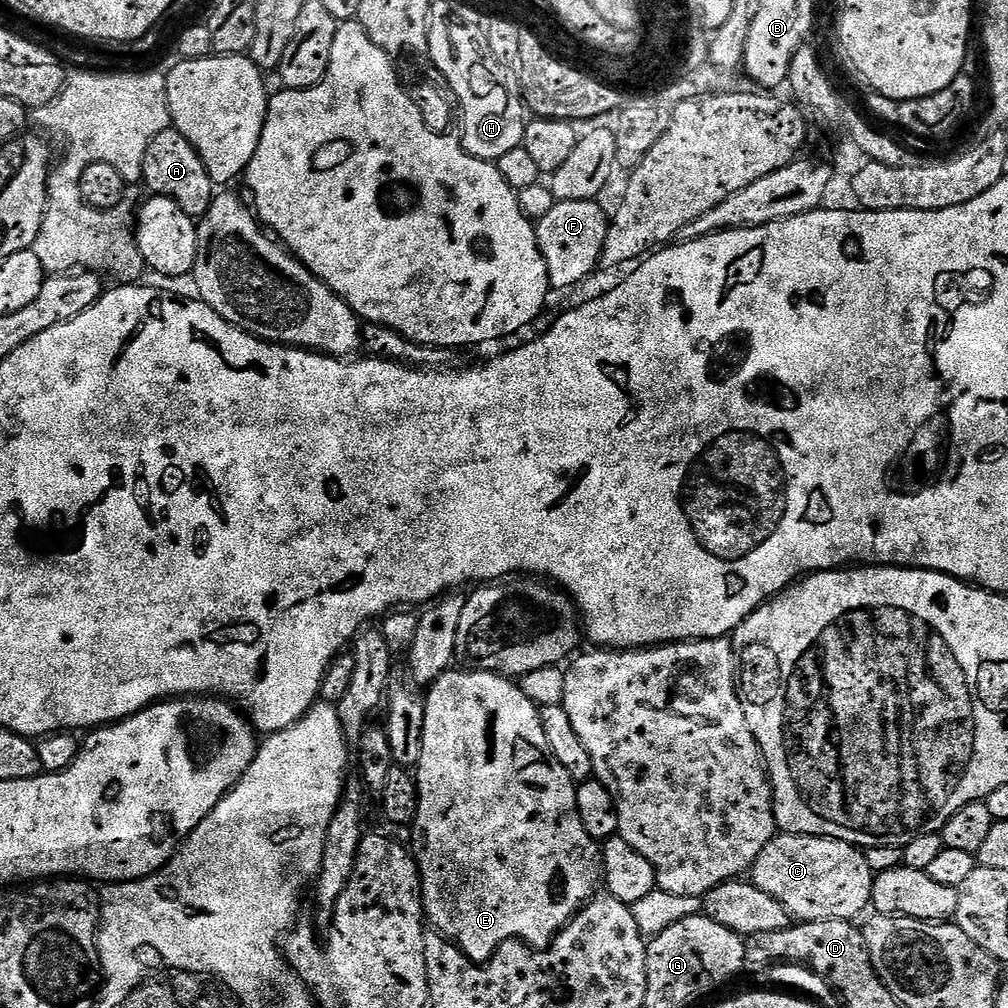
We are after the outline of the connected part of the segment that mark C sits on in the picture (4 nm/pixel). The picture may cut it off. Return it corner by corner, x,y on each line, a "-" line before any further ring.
778,834
766,846
766,850
762,850
762,854
758,854
758,858
752,864
750,869
751,883
755,884
758,890
762,890
766,894
770,894
770,898
774,898
787,910
788,915
800,922
807,922
810,920
850,920
855,921
856,915
865,907
866,909
872,902
872,881
874,873
870,870
868,865
868,857
861,849
854,844
847,844
841,840
835,840
829,836
790,836
787,834

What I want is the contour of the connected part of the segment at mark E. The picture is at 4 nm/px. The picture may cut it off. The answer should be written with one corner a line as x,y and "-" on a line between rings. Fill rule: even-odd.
449,670
443,672
427,689
424,701
424,729
422,730
422,758
414,769
418,786
418,814
410,826
412,844
410,851
420,869
420,895
424,897
424,915
437,933
455,944
473,964
484,964
507,940
521,940
534,949
547,948
552,939
572,921
581,908
597,895
602,880
602,848
586,834
582,818
576,809
576,785
566,774
558,758
550,754
546,733
542,731
540,708
526,694
522,694
519,683
496,672
475,670

